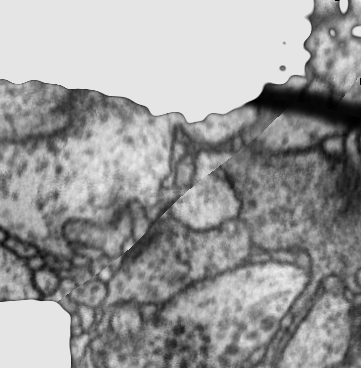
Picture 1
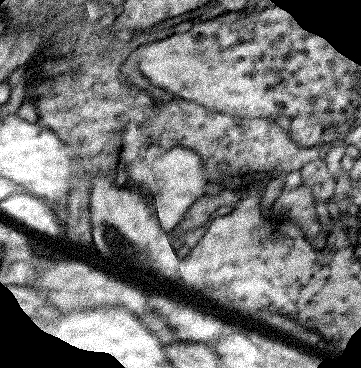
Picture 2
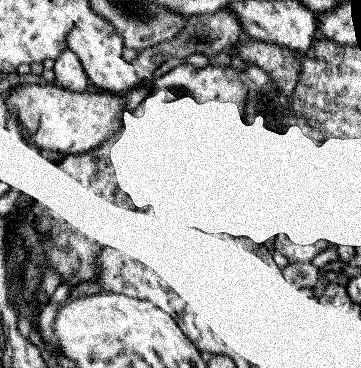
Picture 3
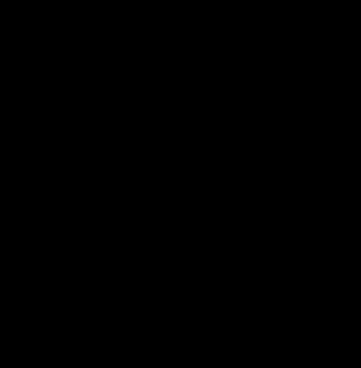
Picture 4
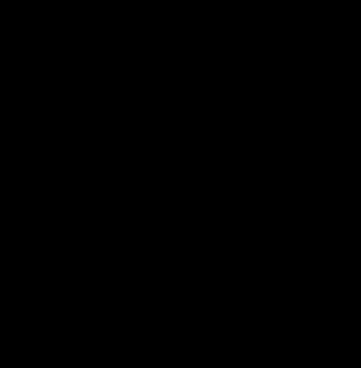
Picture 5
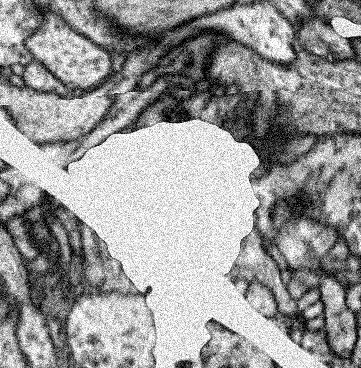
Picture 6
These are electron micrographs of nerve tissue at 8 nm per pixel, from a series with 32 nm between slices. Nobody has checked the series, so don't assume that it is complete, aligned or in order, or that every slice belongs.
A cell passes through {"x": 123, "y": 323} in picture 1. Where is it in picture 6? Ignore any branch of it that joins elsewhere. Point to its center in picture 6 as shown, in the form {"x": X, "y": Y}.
{"x": 258, "y": 298}

